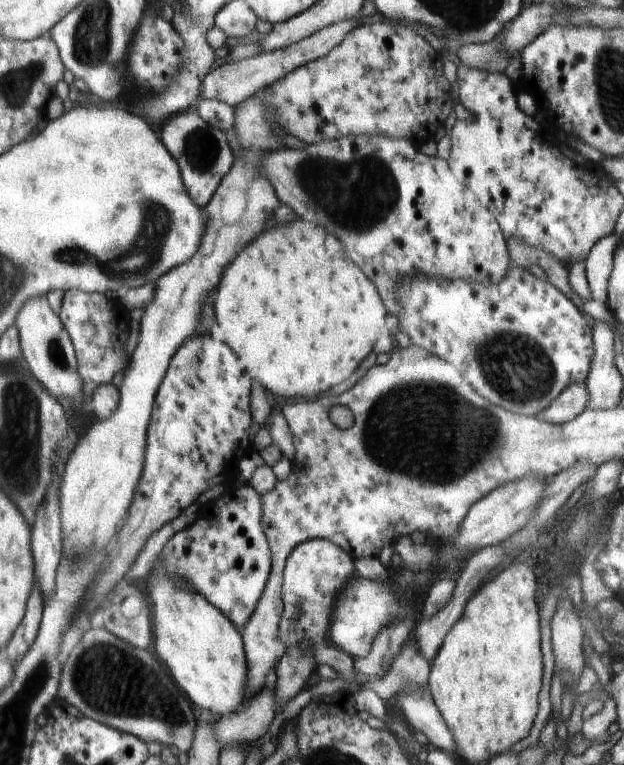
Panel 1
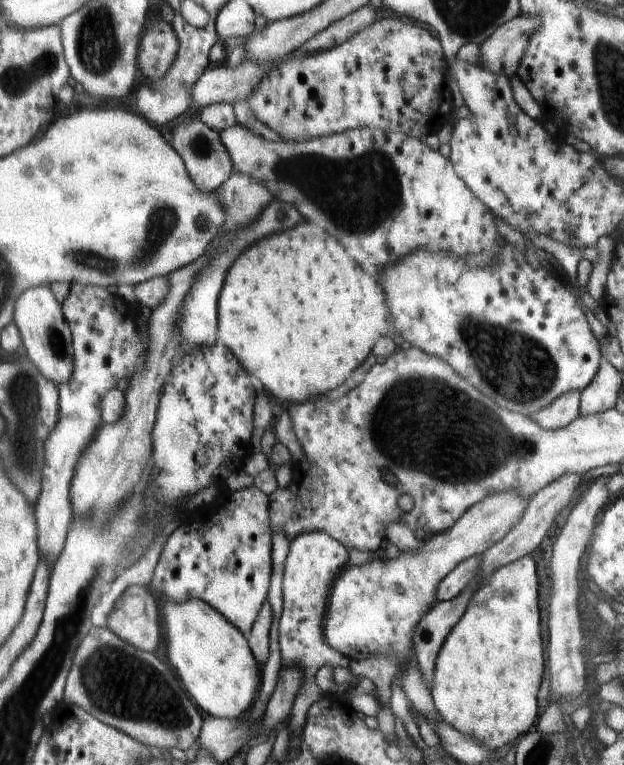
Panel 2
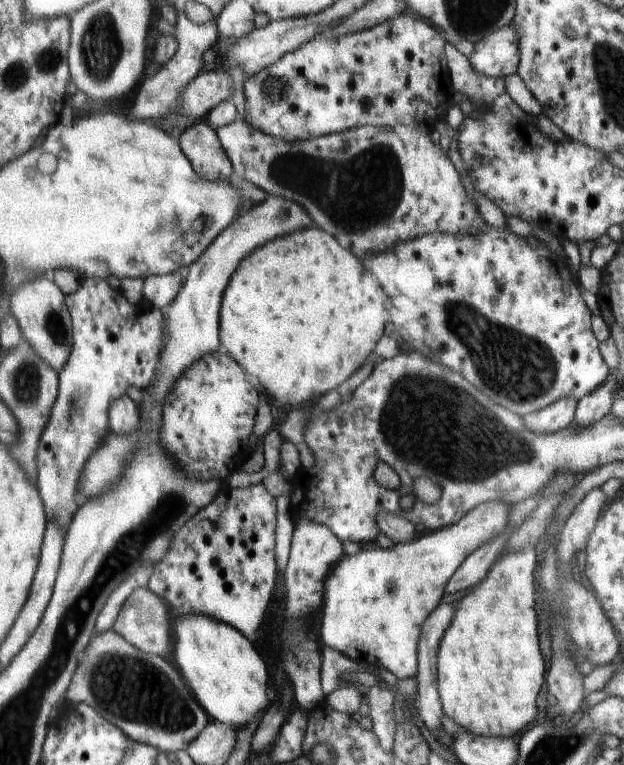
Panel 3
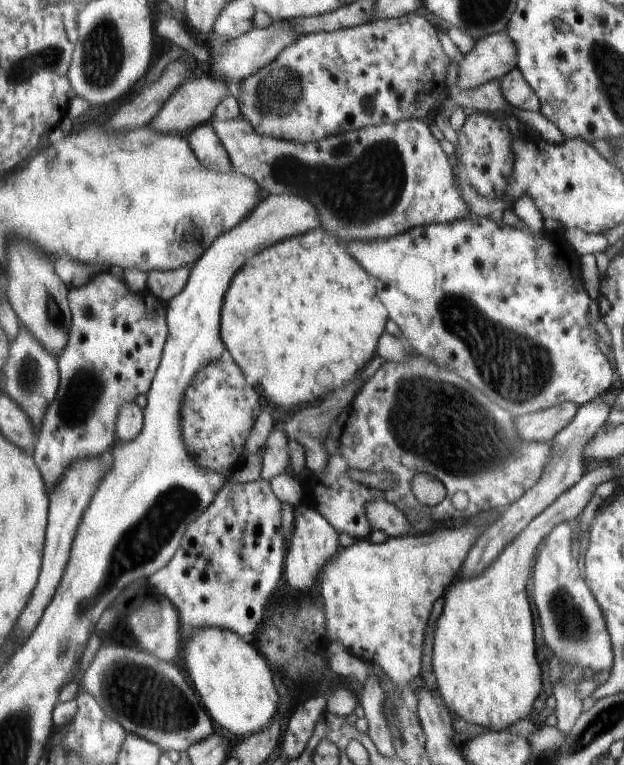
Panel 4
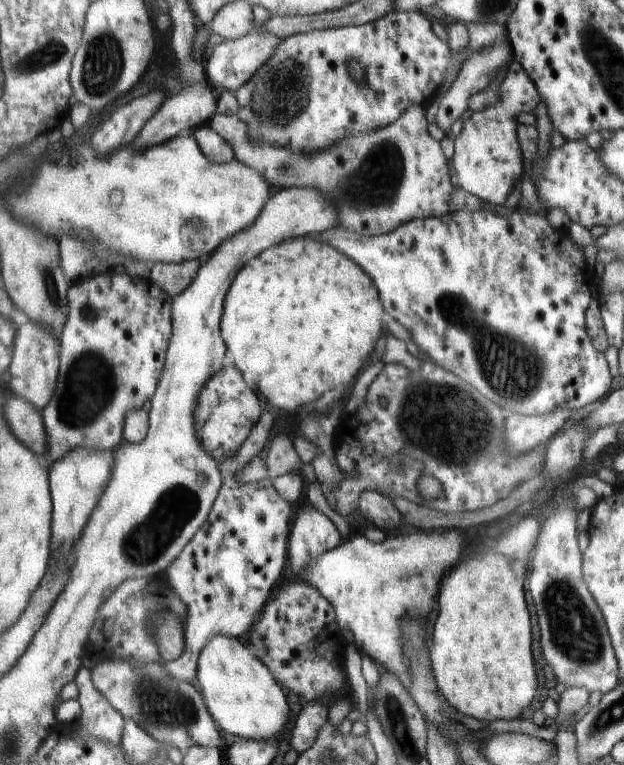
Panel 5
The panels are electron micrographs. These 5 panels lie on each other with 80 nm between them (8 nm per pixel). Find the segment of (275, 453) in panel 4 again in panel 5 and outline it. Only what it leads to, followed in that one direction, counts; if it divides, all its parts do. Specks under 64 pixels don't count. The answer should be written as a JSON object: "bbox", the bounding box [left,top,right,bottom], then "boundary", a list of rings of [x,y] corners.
{"bbox":[263,433,308,480],"boundary":[[[284,433],[272,438],[270,449],[263,457],[266,463],[267,477],[271,480],[292,472],[308,472],[308,468],[304,466],[299,454],[295,451],[292,441]]]}

